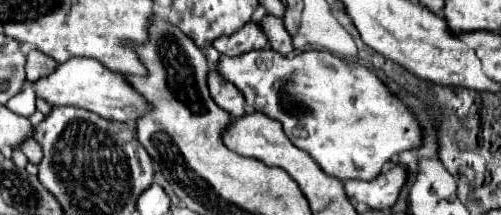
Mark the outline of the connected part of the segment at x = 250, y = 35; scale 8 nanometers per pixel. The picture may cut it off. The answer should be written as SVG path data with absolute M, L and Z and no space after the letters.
M249 22L241 30L237 30L231 36L221 36L213 42L213 48L219 50L223 56L241 56L251 50L261 50L267 46L267 38L259 24Z

